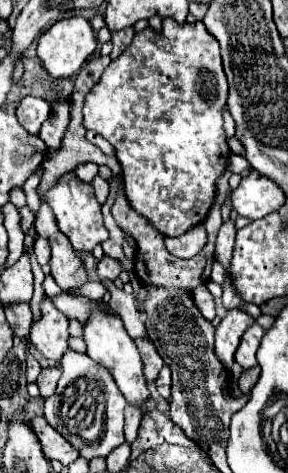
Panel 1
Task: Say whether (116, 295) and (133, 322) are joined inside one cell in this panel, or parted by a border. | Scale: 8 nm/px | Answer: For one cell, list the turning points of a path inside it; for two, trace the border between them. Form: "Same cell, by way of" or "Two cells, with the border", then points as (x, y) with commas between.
Same cell, by way of (123, 309)

